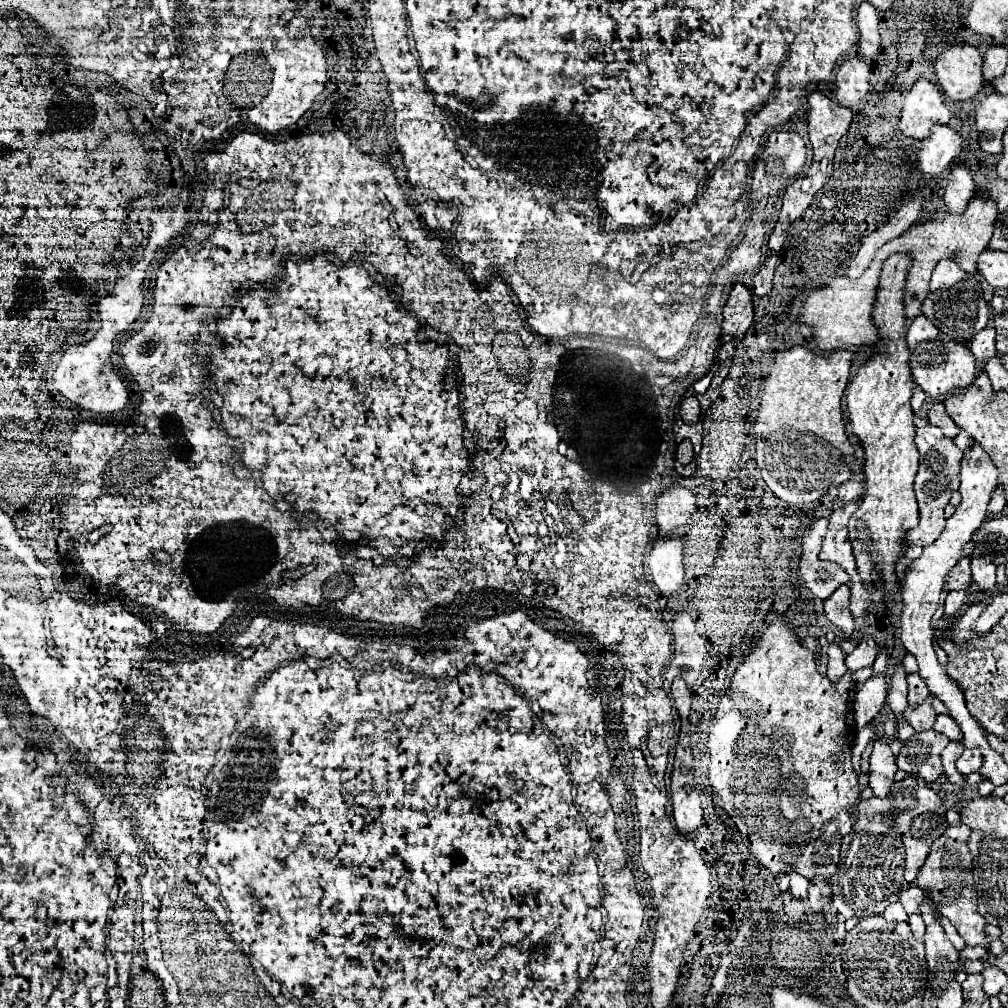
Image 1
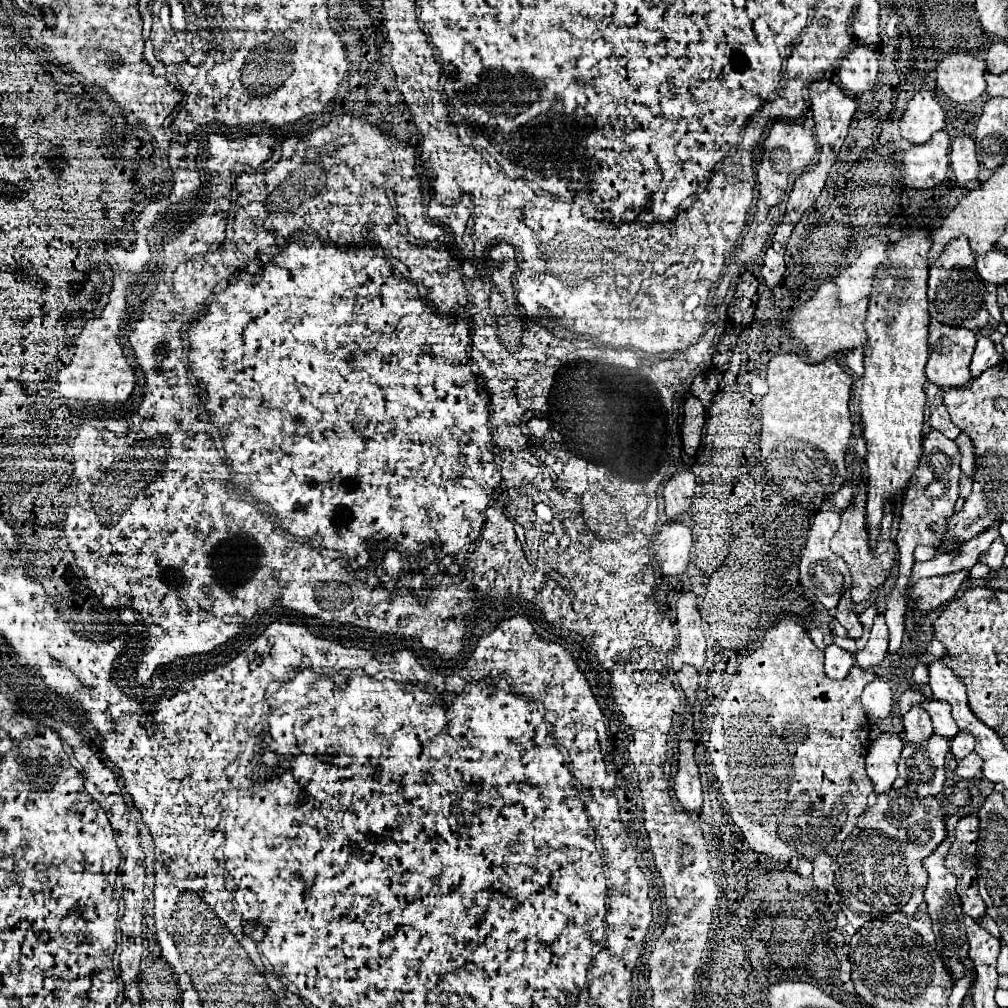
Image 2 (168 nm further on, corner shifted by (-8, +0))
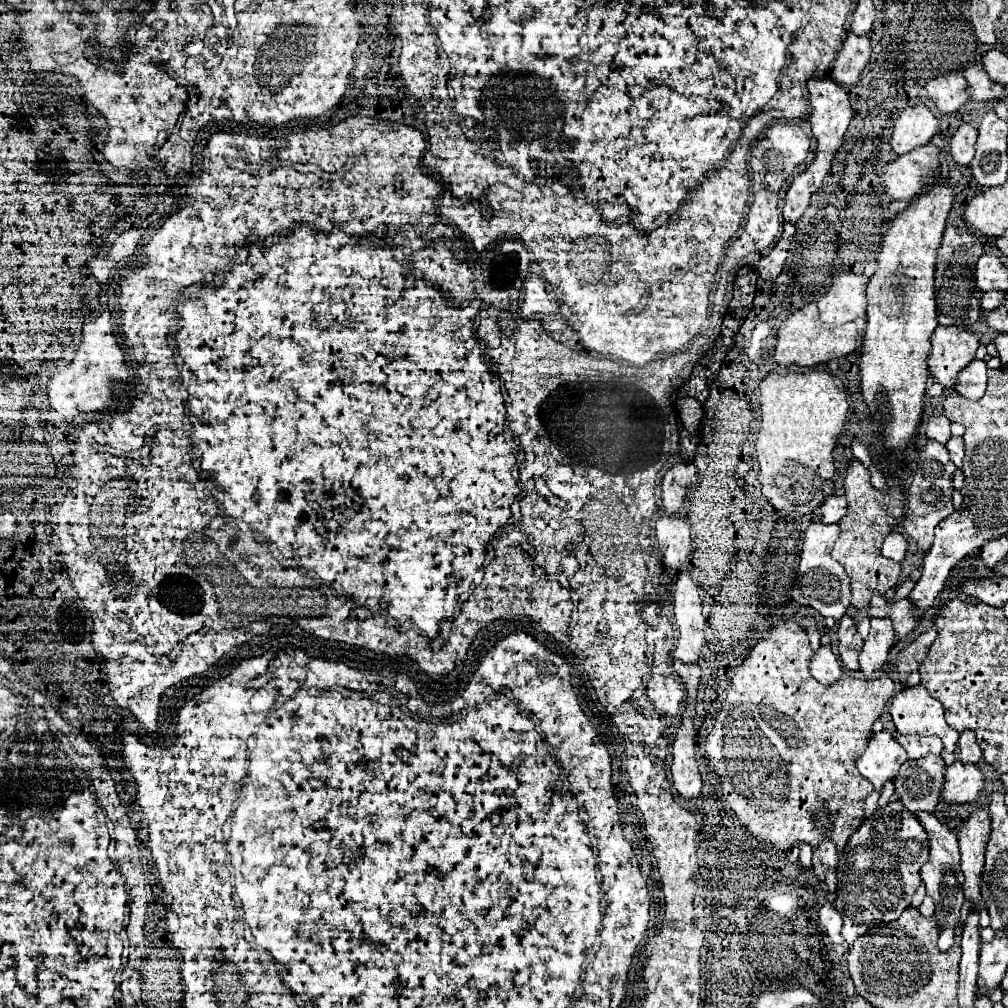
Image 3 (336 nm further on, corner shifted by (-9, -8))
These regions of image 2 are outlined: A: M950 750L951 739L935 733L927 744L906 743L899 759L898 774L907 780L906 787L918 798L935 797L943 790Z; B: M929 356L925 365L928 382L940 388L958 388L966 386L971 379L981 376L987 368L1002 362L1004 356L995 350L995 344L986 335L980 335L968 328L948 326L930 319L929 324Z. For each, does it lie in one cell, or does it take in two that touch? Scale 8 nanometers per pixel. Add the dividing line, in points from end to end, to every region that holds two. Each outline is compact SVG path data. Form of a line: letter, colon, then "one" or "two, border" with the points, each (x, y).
A: one
B: two, border (978, 334), (968, 363), (968, 369), (972, 378)

